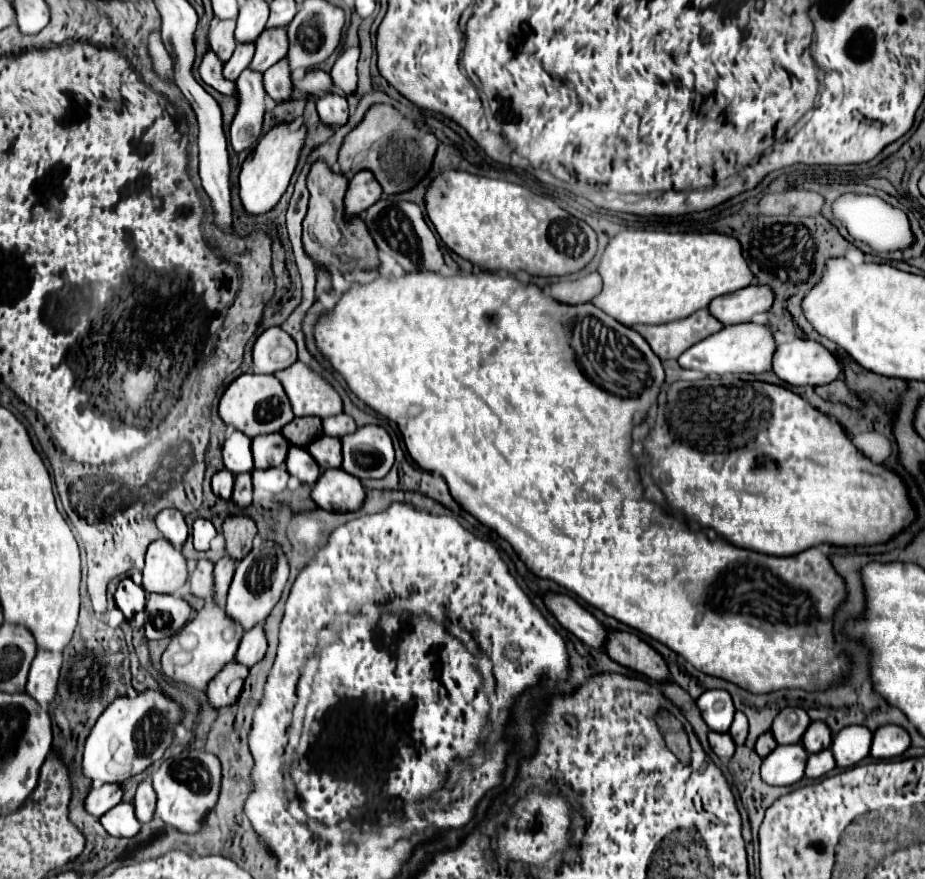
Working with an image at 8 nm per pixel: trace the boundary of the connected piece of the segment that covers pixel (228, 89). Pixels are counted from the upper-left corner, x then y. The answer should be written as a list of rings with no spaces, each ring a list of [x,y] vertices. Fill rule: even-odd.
[[[208,49],[202,57],[202,63],[198,67],[198,73],[202,77],[202,81],[210,87],[214,87],[216,91],[224,93],[224,95],[232,95],[234,93],[234,83],[226,81],[222,77],[222,61],[218,57],[214,57],[214,51]]]

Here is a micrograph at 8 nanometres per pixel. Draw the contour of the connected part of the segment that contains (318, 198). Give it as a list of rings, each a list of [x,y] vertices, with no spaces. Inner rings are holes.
[[[314,161],[306,179],[308,191],[310,191],[310,203],[308,213],[304,217],[304,249],[310,257],[316,255],[318,263],[322,265],[336,265],[342,273],[354,271],[356,267],[368,269],[378,267],[378,255],[376,245],[360,217],[346,219],[344,211],[344,195],[348,189],[348,179],[344,173],[332,171],[324,161]],[[346,255],[346,257],[344,257]]]

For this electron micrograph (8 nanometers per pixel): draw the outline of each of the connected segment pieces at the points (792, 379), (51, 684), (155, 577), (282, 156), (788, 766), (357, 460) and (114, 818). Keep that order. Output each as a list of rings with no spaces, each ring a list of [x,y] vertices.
[[[794,339],[776,347],[772,357],[772,371],[788,385],[826,385],[840,377],[842,367],[838,359],[820,343],[810,339]]]
[[[48,651],[36,653],[30,667],[26,693],[30,693],[30,697],[34,697],[38,705],[48,705],[54,701],[60,677],[60,665],[62,665],[60,653],[48,653]]]
[[[156,539],[146,553],[142,587],[150,593],[174,593],[188,579],[186,559],[168,541]]]
[[[288,123],[276,125],[272,131],[264,133],[264,137],[258,141],[256,149],[246,157],[242,171],[240,171],[240,199],[242,199],[246,213],[264,215],[278,205],[278,201],[284,195],[284,191],[288,189],[290,177],[296,169],[304,139],[306,139],[306,129],[298,127],[296,131],[290,131]]]
[[[800,743],[778,745],[764,761],[760,777],[768,785],[794,785],[802,779],[808,753]]]
[[[364,425],[342,441],[342,469],[358,479],[382,479],[394,465],[392,439],[384,427]]]
[[[118,803],[100,817],[100,823],[112,837],[134,837],[140,831],[132,803]]]

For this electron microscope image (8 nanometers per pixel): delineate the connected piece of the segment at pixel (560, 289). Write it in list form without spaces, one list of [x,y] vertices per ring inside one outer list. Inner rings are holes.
[[[588,273],[576,279],[562,279],[548,285],[550,295],[556,301],[564,301],[568,305],[588,303],[594,295],[598,295],[600,287],[602,287],[602,279],[598,273]]]

